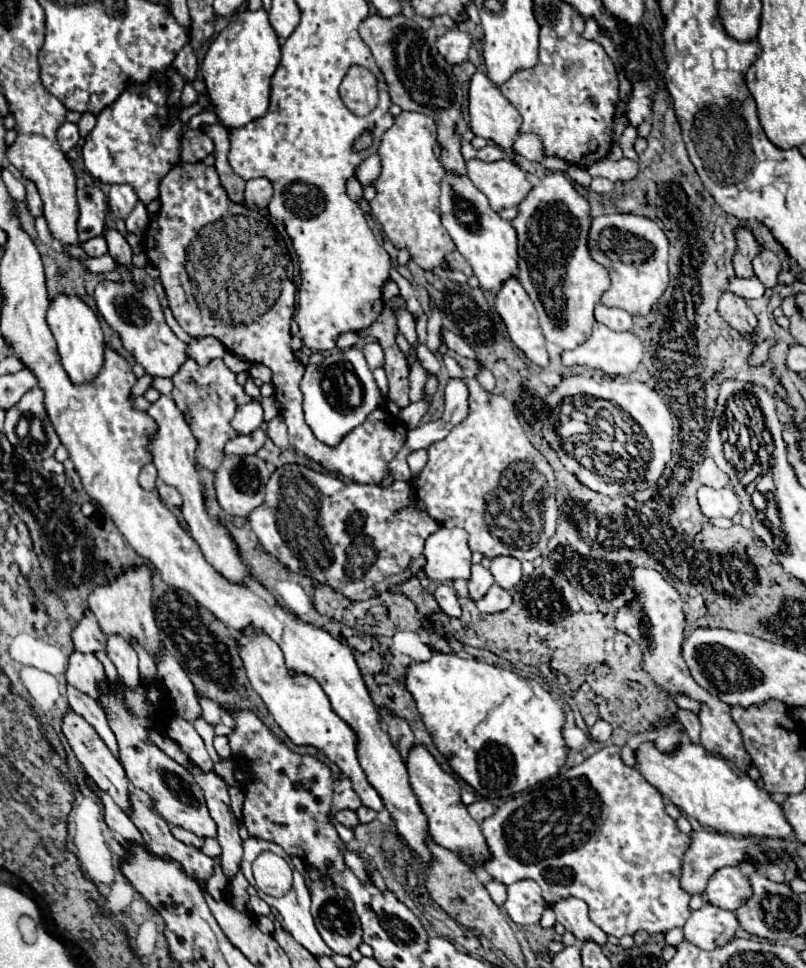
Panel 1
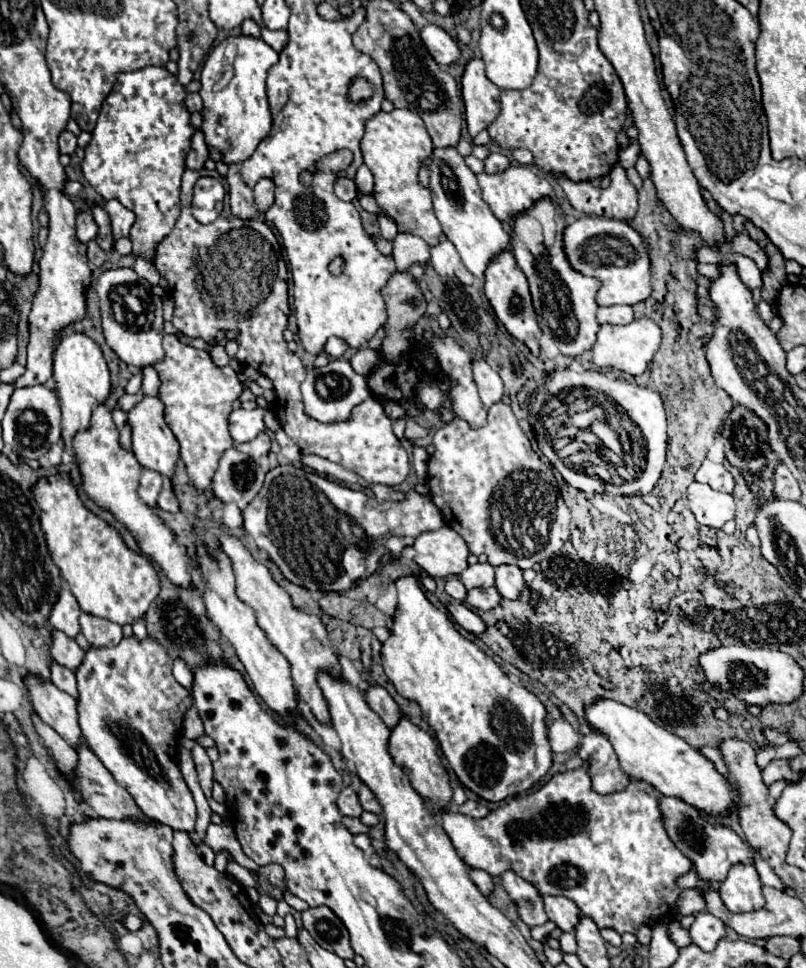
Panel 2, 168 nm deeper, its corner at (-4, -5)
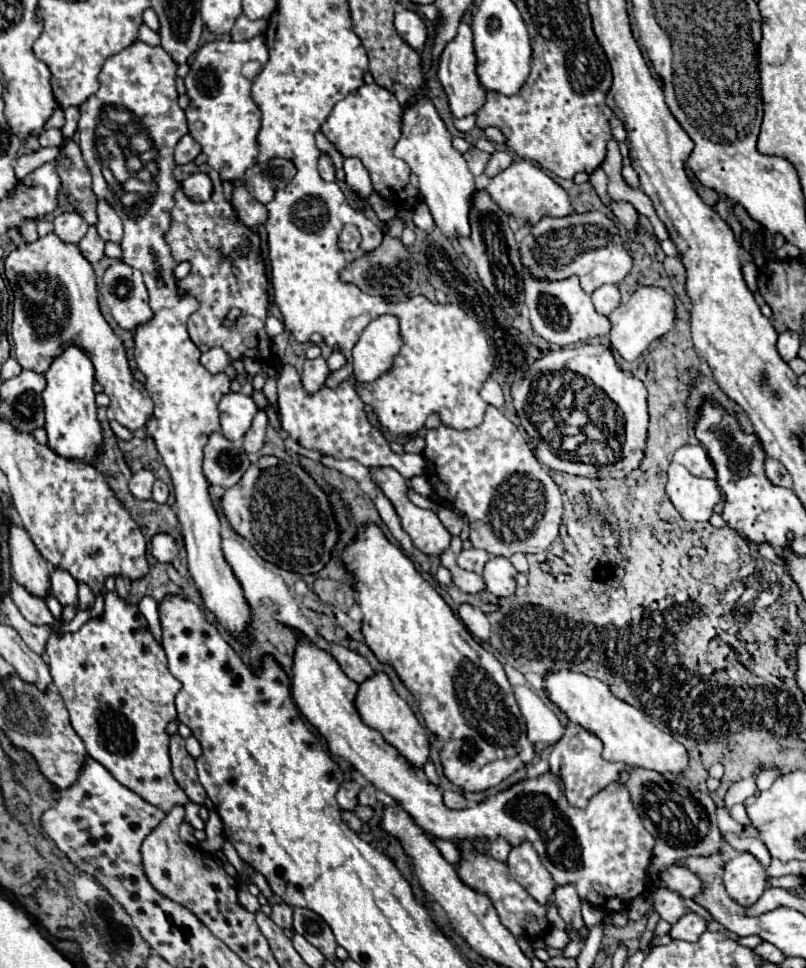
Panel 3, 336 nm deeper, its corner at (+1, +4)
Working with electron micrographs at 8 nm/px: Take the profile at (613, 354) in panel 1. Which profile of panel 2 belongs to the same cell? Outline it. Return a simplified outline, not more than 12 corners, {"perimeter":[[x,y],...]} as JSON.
{"perimeter":[[649,319],[601,325],[595,367],[641,375],[661,343]]}

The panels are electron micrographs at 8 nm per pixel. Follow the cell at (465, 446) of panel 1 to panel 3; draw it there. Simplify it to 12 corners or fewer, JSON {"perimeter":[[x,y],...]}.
{"perimeter":[[494,406],[426,434],[426,480],[510,558],[558,536],[562,494]]}

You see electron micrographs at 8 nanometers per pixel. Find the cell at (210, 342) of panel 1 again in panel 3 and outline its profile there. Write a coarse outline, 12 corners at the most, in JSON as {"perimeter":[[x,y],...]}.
{"perimeter":[[212,348],[200,356],[208,372],[220,374],[230,358],[222,348]]}

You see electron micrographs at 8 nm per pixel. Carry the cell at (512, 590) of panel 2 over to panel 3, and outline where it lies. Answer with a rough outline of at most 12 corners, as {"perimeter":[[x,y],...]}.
{"perimeter":[[492,556],[482,572],[486,590],[498,598],[516,590],[516,568]]}

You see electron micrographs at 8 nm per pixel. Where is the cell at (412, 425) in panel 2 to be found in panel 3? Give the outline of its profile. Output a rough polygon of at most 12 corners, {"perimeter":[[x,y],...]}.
{"perimeter":[[414,476],[410,486],[420,496],[432,496],[432,486],[424,476]]}

